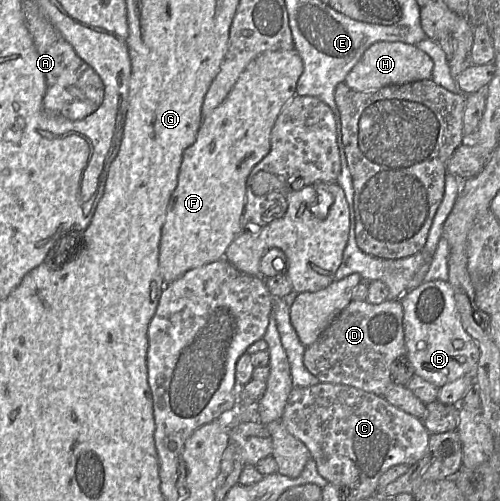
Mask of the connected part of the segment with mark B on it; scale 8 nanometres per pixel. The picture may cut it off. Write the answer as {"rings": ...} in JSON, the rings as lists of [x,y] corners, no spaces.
{"rings":[[[448,281],[423,282],[401,296],[407,358],[415,375],[441,388],[464,375],[473,375],[479,361],[477,342],[464,330],[454,292]]]}

